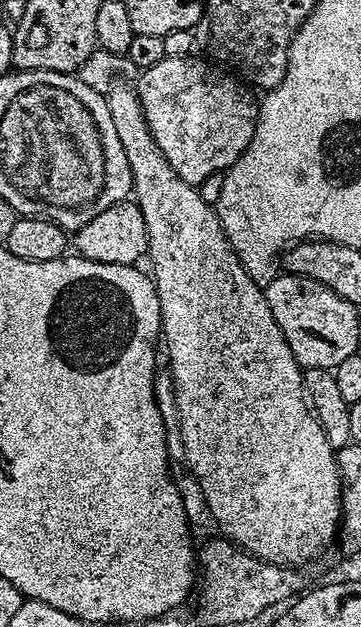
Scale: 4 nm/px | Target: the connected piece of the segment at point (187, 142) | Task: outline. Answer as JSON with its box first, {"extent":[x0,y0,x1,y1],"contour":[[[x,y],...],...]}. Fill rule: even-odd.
{"extent":[133,57,259,185],"contour":[[[167,57],[157,61],[157,65],[138,72],[139,80],[134,80],[133,86],[143,106],[145,121],[177,177],[186,183],[203,185],[206,179],[226,172],[245,153],[257,125],[259,103],[234,74],[220,69],[214,62],[195,58]]]}

